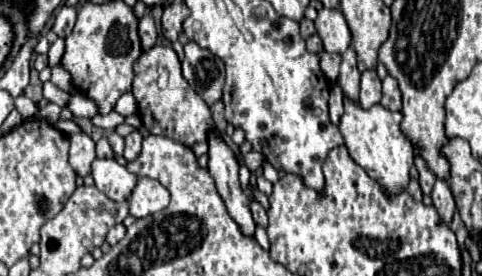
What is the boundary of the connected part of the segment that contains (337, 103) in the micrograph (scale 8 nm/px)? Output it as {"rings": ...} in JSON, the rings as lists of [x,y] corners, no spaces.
{"rings":[[[335,85],[331,89],[331,97],[329,97],[329,115],[331,115],[331,121],[337,125],[341,115],[343,115],[343,91],[339,89],[339,85]]]}

